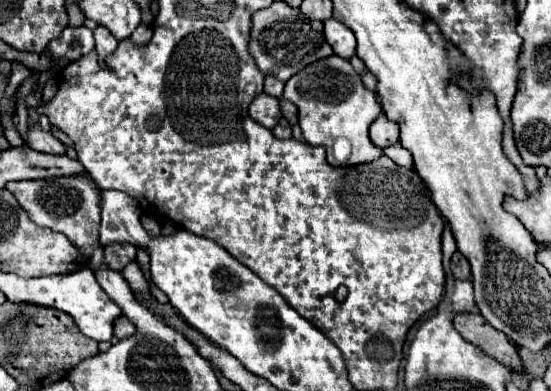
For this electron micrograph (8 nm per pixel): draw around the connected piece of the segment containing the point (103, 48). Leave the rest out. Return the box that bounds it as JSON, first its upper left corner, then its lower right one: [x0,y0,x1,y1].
[93,25,119,65]

